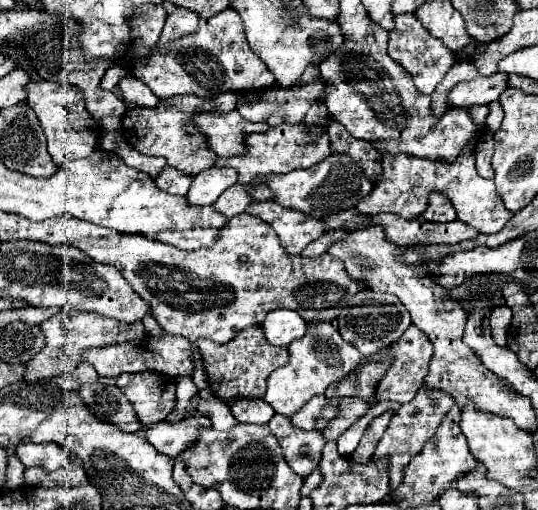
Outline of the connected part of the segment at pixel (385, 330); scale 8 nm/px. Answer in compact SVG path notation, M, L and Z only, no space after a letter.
M397 299L395 303L381 303L381 305L353 305L353 307L347 307L337 317L337 327L339 327L341 337L347 343L355 345L359 353L363 353L363 357L373 355L381 349L387 349L391 343L399 341L399 337L409 325L411 325L411 317L407 309L403 307L403 303Z

